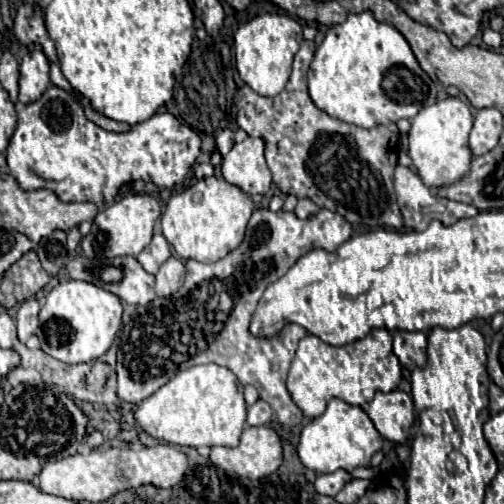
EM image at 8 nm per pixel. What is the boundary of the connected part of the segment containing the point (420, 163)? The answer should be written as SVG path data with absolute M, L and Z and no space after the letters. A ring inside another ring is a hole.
M446 96L430 106L424 106L412 120L408 132L408 154L416 166L420 180L428 188L450 186L458 182L470 166L472 152L468 150L468 134L472 128L472 111L467 101Z

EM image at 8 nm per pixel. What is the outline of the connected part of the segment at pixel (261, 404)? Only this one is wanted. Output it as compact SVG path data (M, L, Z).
M264 400L254 402L252 406L248 406L248 426L264 426L268 424L272 418L272 410Z

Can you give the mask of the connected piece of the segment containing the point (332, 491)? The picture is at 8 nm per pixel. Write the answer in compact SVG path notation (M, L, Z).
M338 470L336 474L320 474L314 482L314 490L322 496L336 496L346 482L350 482L350 474L346 470Z

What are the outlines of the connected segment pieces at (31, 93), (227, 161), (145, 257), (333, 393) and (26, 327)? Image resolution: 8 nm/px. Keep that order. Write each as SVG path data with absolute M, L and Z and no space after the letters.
M30 52L22 58L20 62L20 94L18 100L22 104L30 104L36 102L44 90L50 84L50 76L48 76L48 58L44 56L44 52Z
M248 136L244 142L234 144L222 160L222 176L250 196L266 194L272 184L272 174L264 160L264 140Z
M156 230L152 242L138 254L136 260L142 264L142 268L144 268L146 272L156 274L156 270L160 268L160 264L166 262L170 256L172 256L172 252L170 252L170 244L168 244L166 238L162 236L162 232Z
M372 330L364 340L348 346L330 346L316 336L300 340L296 356L288 372L288 392L294 404L304 412L306 418L316 418L326 410L326 402L340 398L348 404L368 408L376 392L392 392L400 382L409 376L396 354L392 352L392 336L388 330Z
M28 298L20 304L16 314L16 326L18 326L18 338L20 342L26 342L36 330L38 330L38 310L40 304L36 298Z

